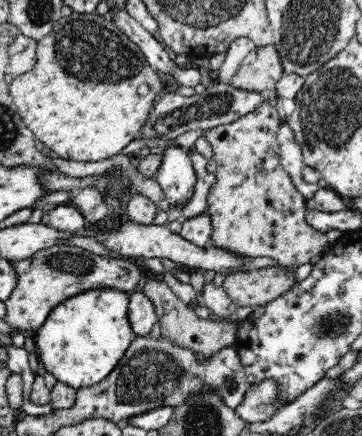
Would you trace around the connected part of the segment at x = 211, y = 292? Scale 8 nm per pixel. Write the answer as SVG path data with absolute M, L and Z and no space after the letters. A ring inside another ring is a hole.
M208 282L203 285L203 291L197 291L191 303L187 303L189 308L195 309L199 305L208 307L212 313L218 314L221 320L235 320L234 313L237 311L237 304L231 301L227 292L221 286Z

